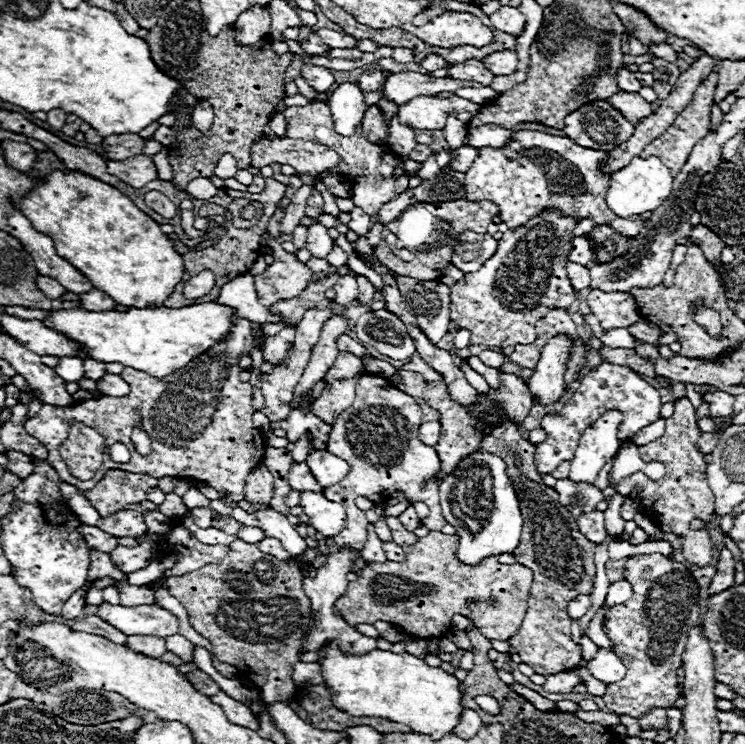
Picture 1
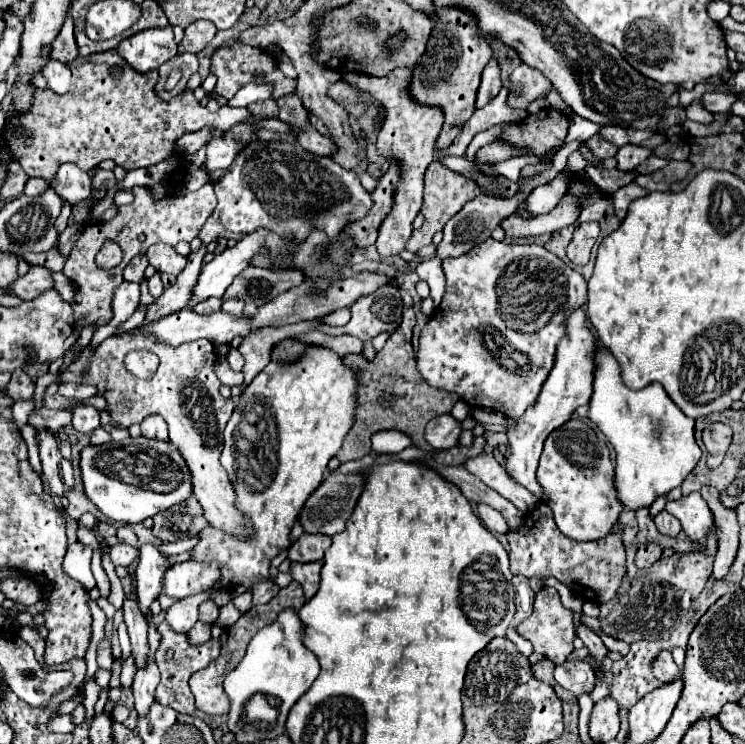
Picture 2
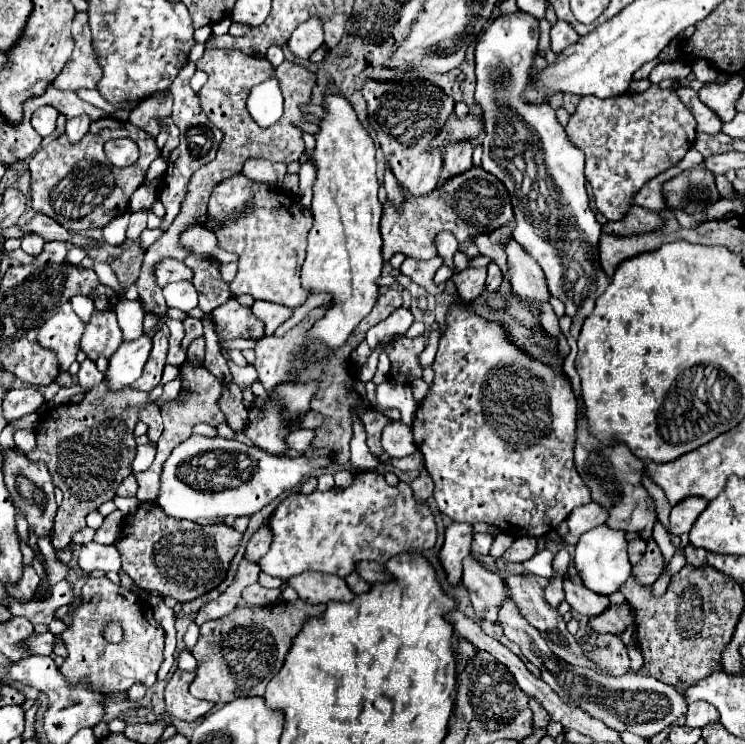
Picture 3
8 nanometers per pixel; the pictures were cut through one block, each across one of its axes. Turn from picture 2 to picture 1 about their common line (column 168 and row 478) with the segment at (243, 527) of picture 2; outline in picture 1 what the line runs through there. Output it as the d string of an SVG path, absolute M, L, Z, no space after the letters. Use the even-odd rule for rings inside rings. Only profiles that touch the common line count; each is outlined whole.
M366 374L356 384L356 398L346 412L340 414L340 420L332 426L326 450L344 458L350 464L346 480L323 490L328 500L334 500L346 510L346 526L340 534L330 536L330 540L340 548L348 546L350 550L362 552L366 542L366 516L354 506L358 496L370 498L372 502L384 502L392 492L400 490L412 502L424 502L430 508L430 514L422 522L428 530L440 530L446 520L438 504L438 486L440 480L434 476L442 470L440 456L432 446L418 440L418 430L422 424L420 404L406 392L394 388L386 378L376 374Z

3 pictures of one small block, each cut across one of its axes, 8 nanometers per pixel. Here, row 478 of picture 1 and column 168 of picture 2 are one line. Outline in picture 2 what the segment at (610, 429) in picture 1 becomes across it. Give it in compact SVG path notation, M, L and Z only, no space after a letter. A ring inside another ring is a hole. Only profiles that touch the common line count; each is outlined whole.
M188 560L174 564L164 578L164 594L172 598L186 598L206 592L210 600L224 606L230 600L228 590L220 590L220 566L216 562Z

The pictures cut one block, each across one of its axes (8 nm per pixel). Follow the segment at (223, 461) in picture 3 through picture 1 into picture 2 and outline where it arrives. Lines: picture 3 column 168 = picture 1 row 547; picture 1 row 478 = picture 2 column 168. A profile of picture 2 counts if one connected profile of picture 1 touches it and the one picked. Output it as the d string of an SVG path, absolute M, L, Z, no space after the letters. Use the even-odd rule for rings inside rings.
M140 436L140 440L128 438L124 442L86 446L80 454L80 466L88 498L104 516L120 524L138 524L188 500L192 494L192 474L188 464L168 442Z

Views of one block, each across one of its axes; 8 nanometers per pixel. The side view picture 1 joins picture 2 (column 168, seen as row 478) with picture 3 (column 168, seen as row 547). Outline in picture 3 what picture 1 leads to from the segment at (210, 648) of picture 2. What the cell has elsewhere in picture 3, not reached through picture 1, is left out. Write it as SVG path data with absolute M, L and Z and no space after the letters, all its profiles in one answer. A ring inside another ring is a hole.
M176 670L174 676L168 680L166 684L166 712L178 720L184 722L192 722L198 720L202 716L206 716L214 704L212 702L204 702L194 698L188 691L190 683L196 675L196 670L186 672L184 670Z

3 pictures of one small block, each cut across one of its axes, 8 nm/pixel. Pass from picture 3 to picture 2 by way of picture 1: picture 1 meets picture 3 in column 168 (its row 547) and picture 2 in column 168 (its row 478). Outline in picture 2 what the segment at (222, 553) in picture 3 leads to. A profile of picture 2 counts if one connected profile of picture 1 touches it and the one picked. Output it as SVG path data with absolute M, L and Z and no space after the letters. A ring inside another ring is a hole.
M194 496L186 502L172 506L166 512L154 516L152 534L162 542L178 542L180 538L192 538L208 526L202 506Z

